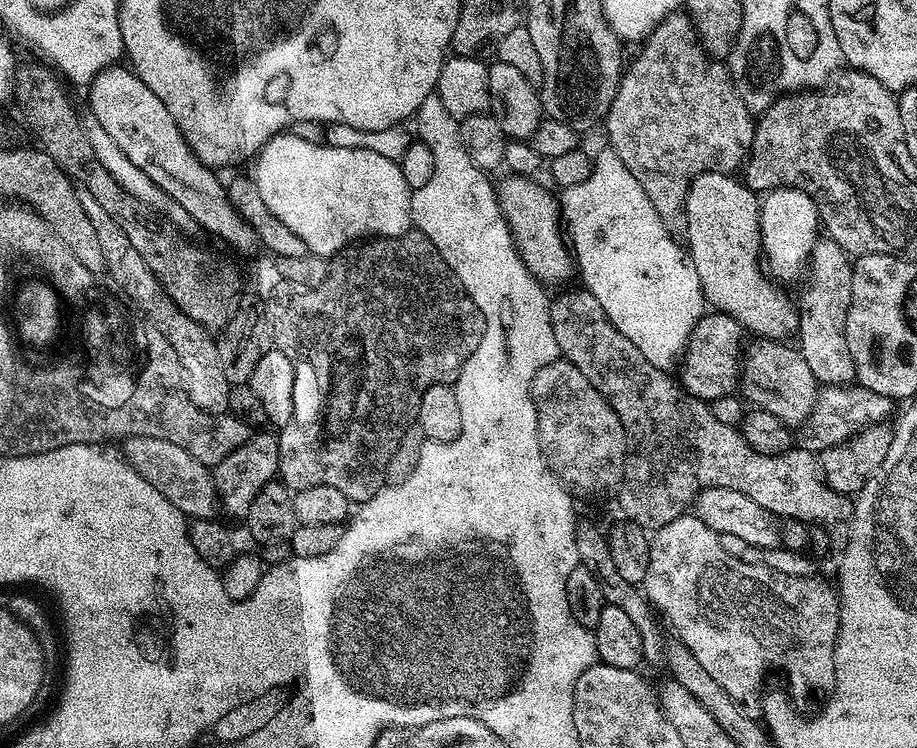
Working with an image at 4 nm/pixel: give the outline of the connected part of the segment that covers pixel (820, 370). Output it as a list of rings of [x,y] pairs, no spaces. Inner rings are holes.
[[[829,238],[817,239],[816,243],[813,244],[810,253],[810,264],[812,260],[812,285],[808,288],[808,293],[804,296],[804,313],[800,316],[800,344],[798,343],[798,351],[804,356],[807,365],[810,366],[810,370],[813,371],[814,378],[821,385],[824,386],[848,386],[855,381],[856,371],[854,370],[854,362],[850,358],[850,350],[846,346],[846,338],[844,337],[844,323],[846,322],[846,314],[848,313],[848,297],[850,295],[850,281],[852,279],[852,266],[853,261],[849,255],[836,245],[835,241]]]

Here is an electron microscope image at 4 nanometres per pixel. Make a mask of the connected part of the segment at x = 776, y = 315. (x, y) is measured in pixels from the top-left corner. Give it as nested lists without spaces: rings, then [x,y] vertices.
[[[704,172],[703,175],[699,176],[698,179],[692,182],[691,187],[688,188],[688,201],[684,207],[684,213],[688,219],[688,226],[686,229],[686,235],[688,235],[688,244],[686,243],[687,251],[690,253],[692,258],[692,265],[696,267],[696,273],[700,279],[700,287],[704,289],[705,301],[715,311],[724,312],[730,318],[734,318],[739,322],[745,329],[748,328],[757,337],[760,338],[772,338],[775,337],[776,331],[780,328],[780,315],[788,308],[788,300],[771,284],[770,281],[764,277],[764,272],[760,269],[760,260],[762,264],[762,241],[760,239],[760,206],[761,201],[758,199],[757,193],[750,191],[747,184],[741,182],[735,175],[732,174],[713,174],[710,172]]]

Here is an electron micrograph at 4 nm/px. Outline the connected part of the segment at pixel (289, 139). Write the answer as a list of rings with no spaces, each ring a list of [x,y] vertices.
[[[295,131],[281,132],[264,143],[255,157],[254,179],[262,202],[278,218],[280,228],[289,228],[313,256],[335,257],[336,253],[357,243],[365,235],[382,236],[396,229],[403,220],[405,202],[401,175],[405,169],[390,158],[380,157],[364,148],[329,148],[323,143],[308,141]]]

